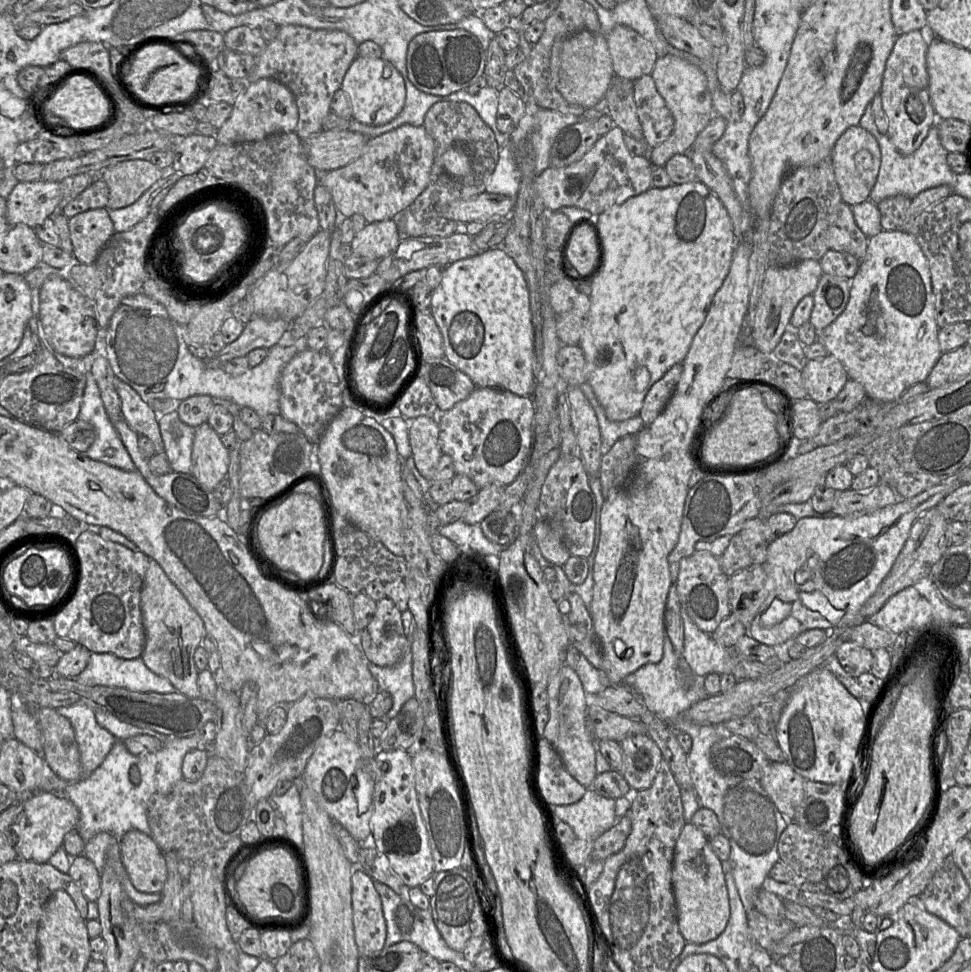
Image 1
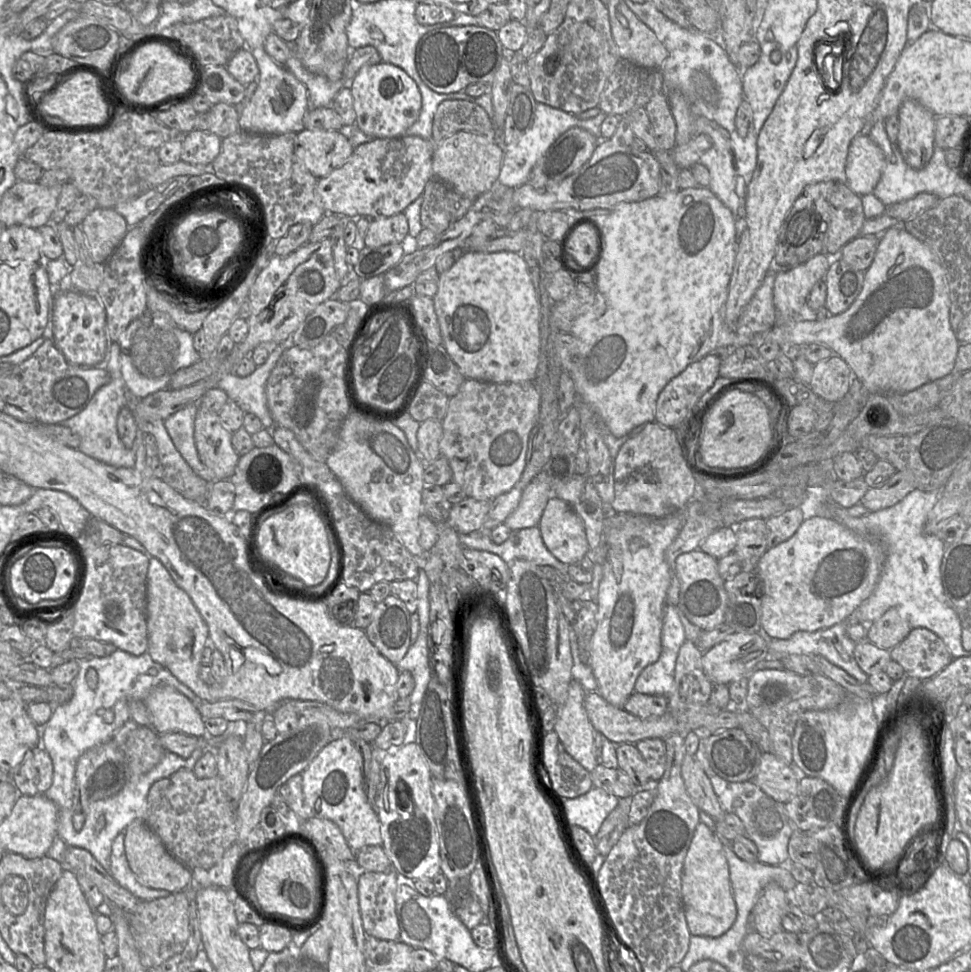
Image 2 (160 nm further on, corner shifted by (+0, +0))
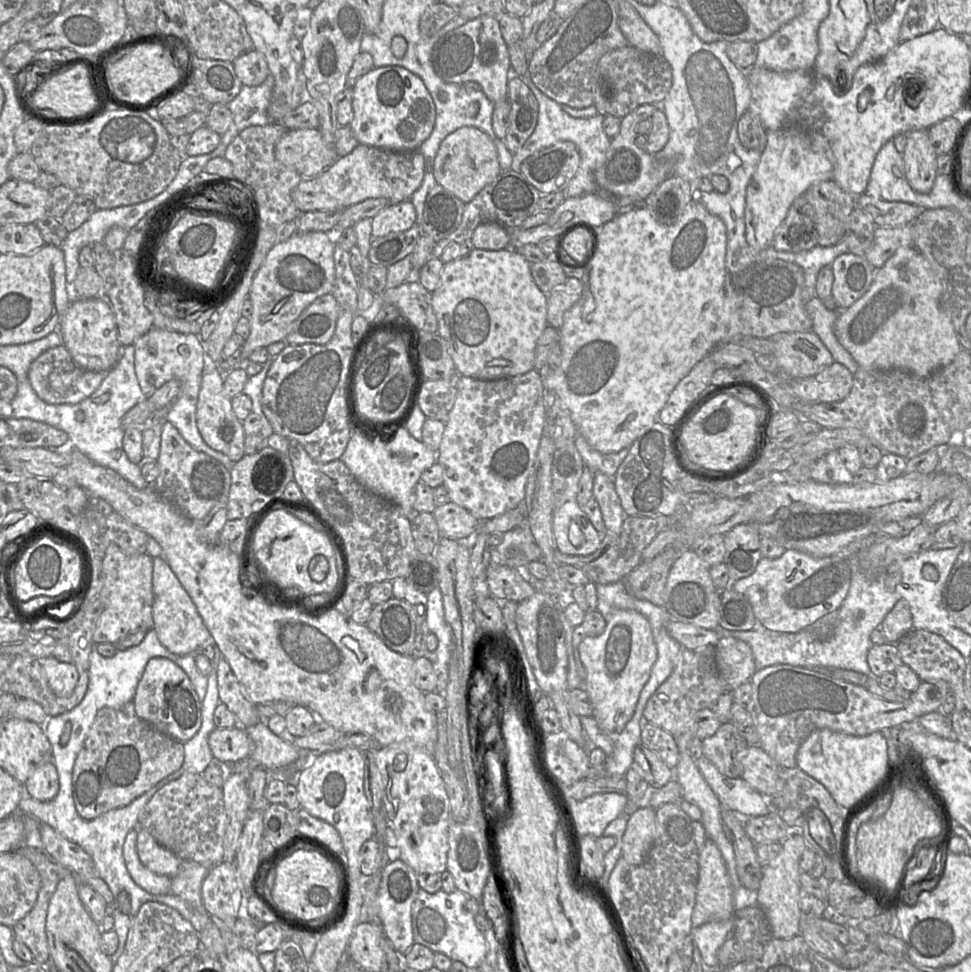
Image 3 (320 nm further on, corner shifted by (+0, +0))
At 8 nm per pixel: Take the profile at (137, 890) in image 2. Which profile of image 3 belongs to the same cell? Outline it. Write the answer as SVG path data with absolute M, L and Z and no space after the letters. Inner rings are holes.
M137 828L129 831L123 844L123 858L130 876L138 886L150 894L169 894L171 878L155 874L141 863L136 850L137 831Z

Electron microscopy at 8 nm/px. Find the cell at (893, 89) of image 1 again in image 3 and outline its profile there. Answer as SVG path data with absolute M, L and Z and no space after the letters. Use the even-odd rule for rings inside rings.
M927 129L912 130L902 153L906 178L916 192L929 193L938 175L937 154L934 151Z

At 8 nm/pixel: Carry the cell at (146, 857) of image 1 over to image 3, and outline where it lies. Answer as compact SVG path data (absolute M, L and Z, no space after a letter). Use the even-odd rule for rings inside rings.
M137 827L136 850L141 863L155 874L175 877L182 861L170 850L159 844L144 828Z

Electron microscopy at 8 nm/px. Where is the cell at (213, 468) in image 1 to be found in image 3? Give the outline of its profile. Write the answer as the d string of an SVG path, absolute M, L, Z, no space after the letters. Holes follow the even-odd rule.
M205 352L205 372L202 375L200 392L196 405L196 424L205 443L218 452L226 455L236 463L244 455L245 431L243 421L235 415L231 400L223 395L224 374L220 371L216 362L210 360Z

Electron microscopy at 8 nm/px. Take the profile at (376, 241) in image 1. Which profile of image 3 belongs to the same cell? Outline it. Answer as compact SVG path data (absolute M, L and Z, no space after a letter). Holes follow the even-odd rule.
M409 199L391 203L372 218L371 224L373 238L406 231L416 224L415 207Z

